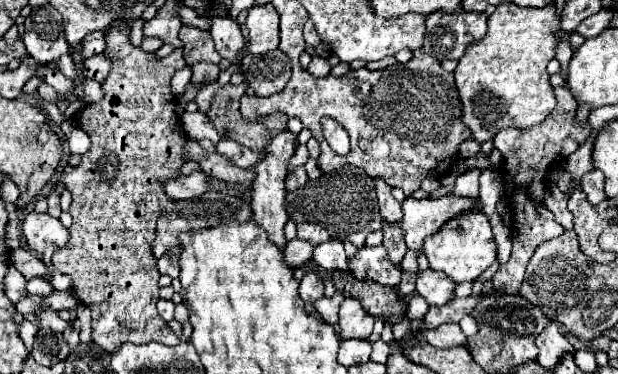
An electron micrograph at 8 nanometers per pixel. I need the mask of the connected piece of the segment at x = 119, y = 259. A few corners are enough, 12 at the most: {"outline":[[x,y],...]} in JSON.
{"outline":[[110,29],[70,239],[92,339],[178,345],[150,243],[184,165],[172,75]]}

